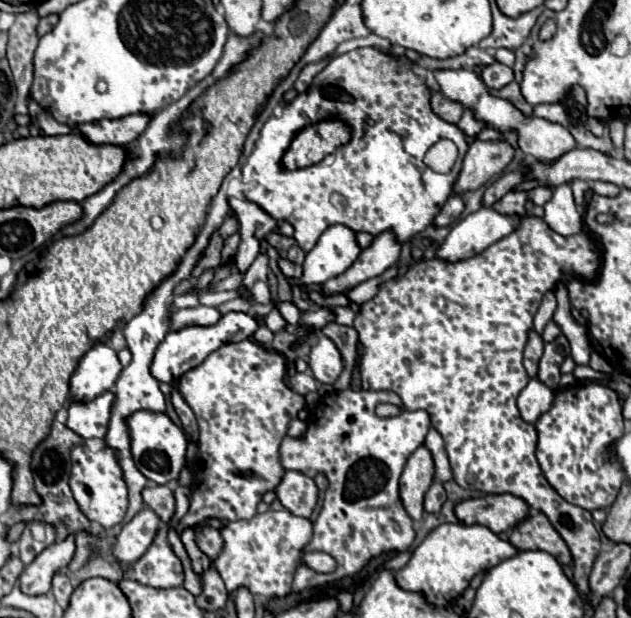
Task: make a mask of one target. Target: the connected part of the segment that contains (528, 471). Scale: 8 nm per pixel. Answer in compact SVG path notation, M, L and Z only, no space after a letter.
M539 186L531 192L507 192L507 196L495 202L493 208L501 214L519 218L519 224L511 234L469 260L449 264L433 258L409 266L403 278L385 282L373 300L361 304L361 312L353 326L363 344L363 356L359 362L361 386L365 390L393 390L403 400L405 410L425 410L429 414L431 426L443 436L453 478L461 488L485 494L507 492L523 498L531 510L543 512L567 542L573 554L575 584L583 594L587 594L587 576L601 548L599 532L593 526L589 510L569 504L551 488L551 484L547 484L535 460L535 426L523 422L517 410L517 396L529 382L523 368L523 348L529 340L533 316L545 292L555 290L555 284L565 276L593 280L601 262L599 248L587 232L559 236L541 218L527 212L527 202L547 202L547 196L551 196L551 188L547 186Z

